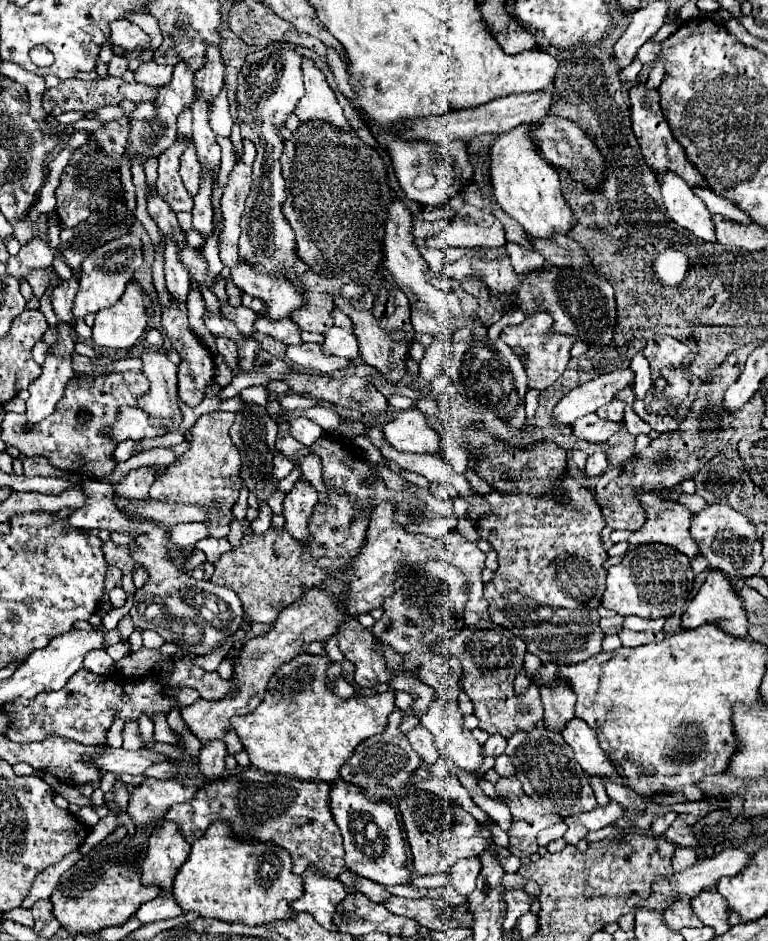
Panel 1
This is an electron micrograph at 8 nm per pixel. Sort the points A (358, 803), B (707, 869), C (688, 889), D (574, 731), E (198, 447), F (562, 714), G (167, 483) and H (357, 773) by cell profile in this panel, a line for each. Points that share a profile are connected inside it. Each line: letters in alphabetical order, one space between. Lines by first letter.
A
B C
D
E G
F
H

